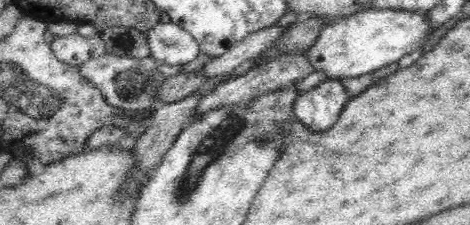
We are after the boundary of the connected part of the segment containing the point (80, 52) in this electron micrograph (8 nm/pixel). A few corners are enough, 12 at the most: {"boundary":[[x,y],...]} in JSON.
{"boundary":[[100,33],[55,37],[54,55],[70,65],[102,57]]}

